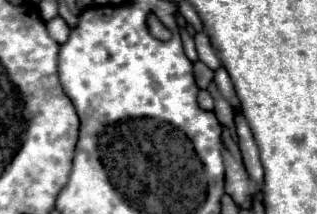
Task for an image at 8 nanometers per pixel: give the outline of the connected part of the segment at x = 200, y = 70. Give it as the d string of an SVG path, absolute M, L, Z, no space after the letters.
M197 61L197 63L195 63L195 79L197 79L197 85L199 85L201 89L207 89L209 83L211 83L211 79L213 79L213 71L211 71L205 63Z

